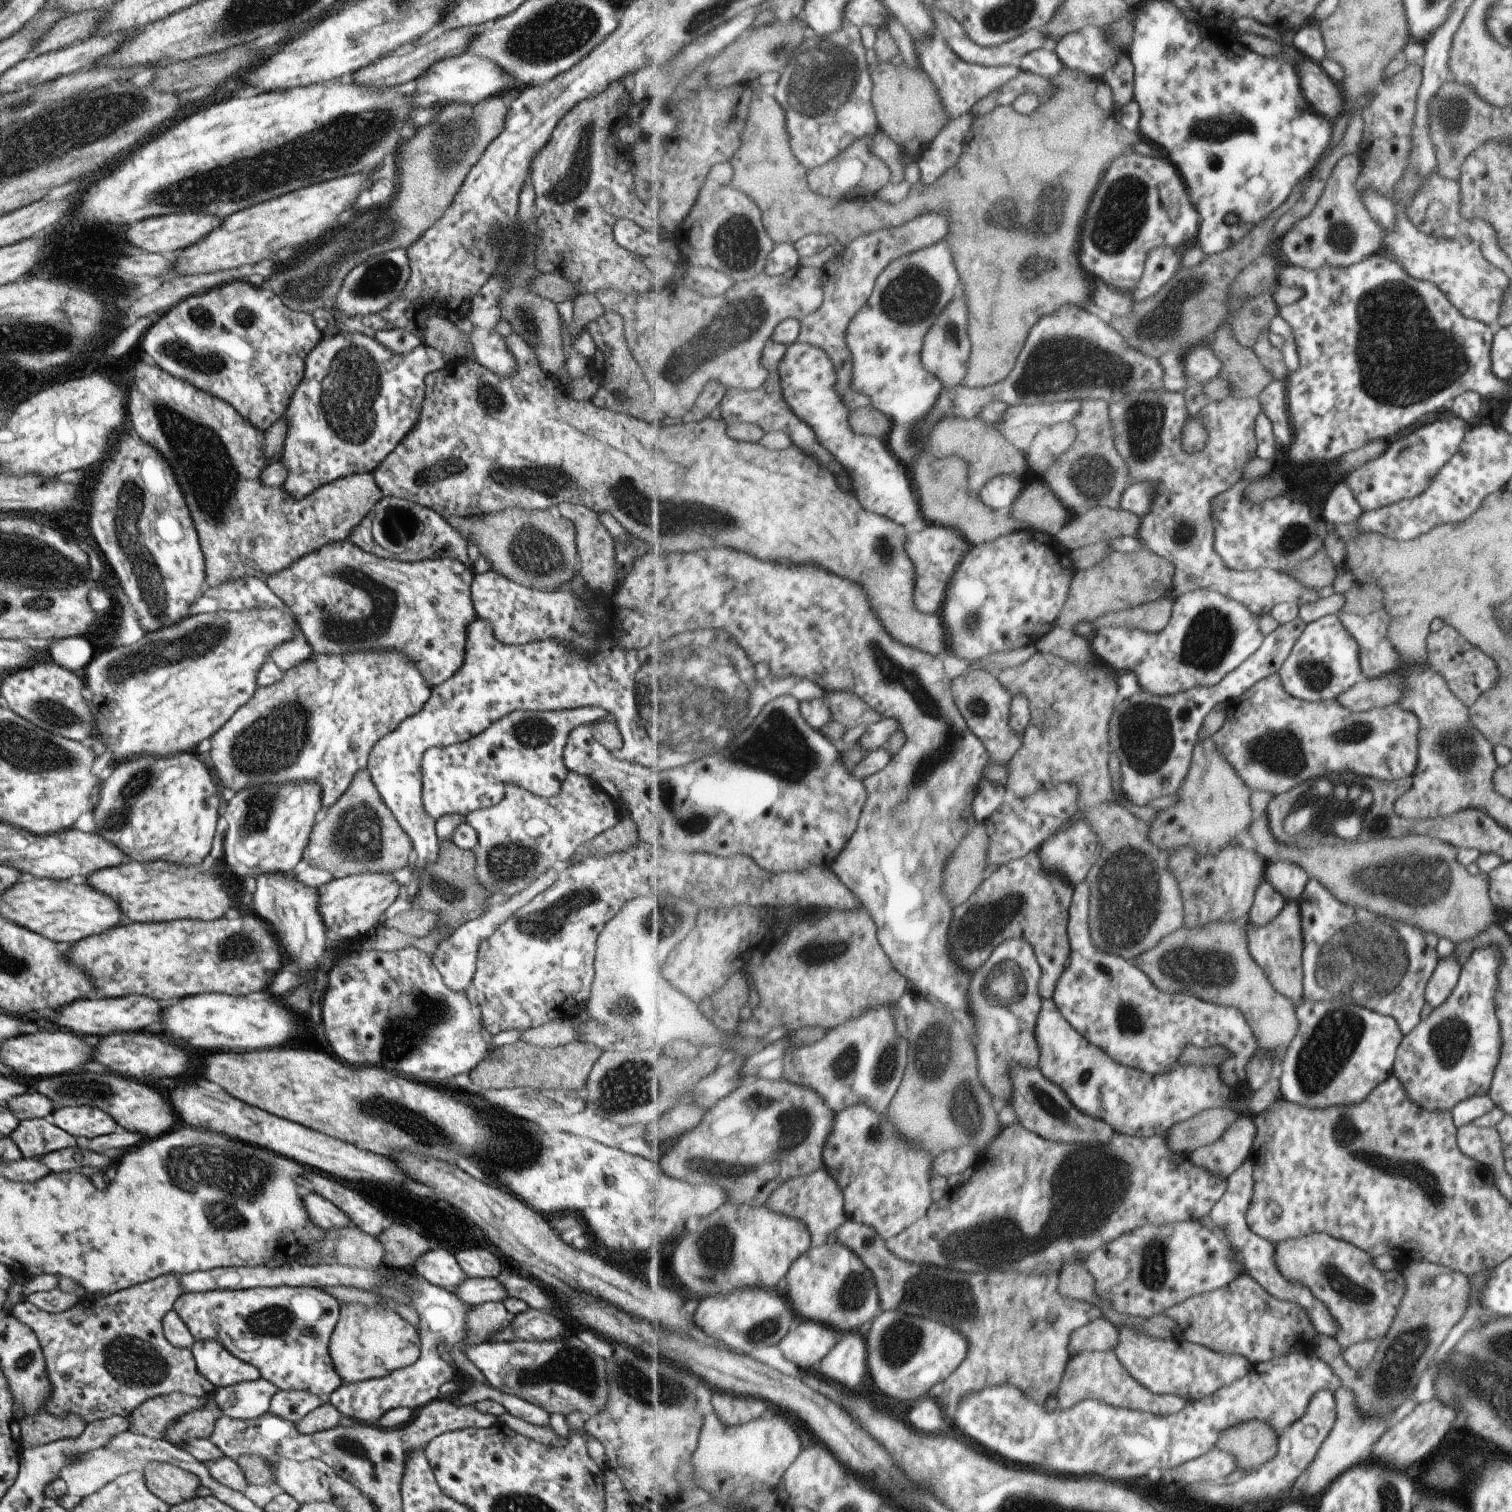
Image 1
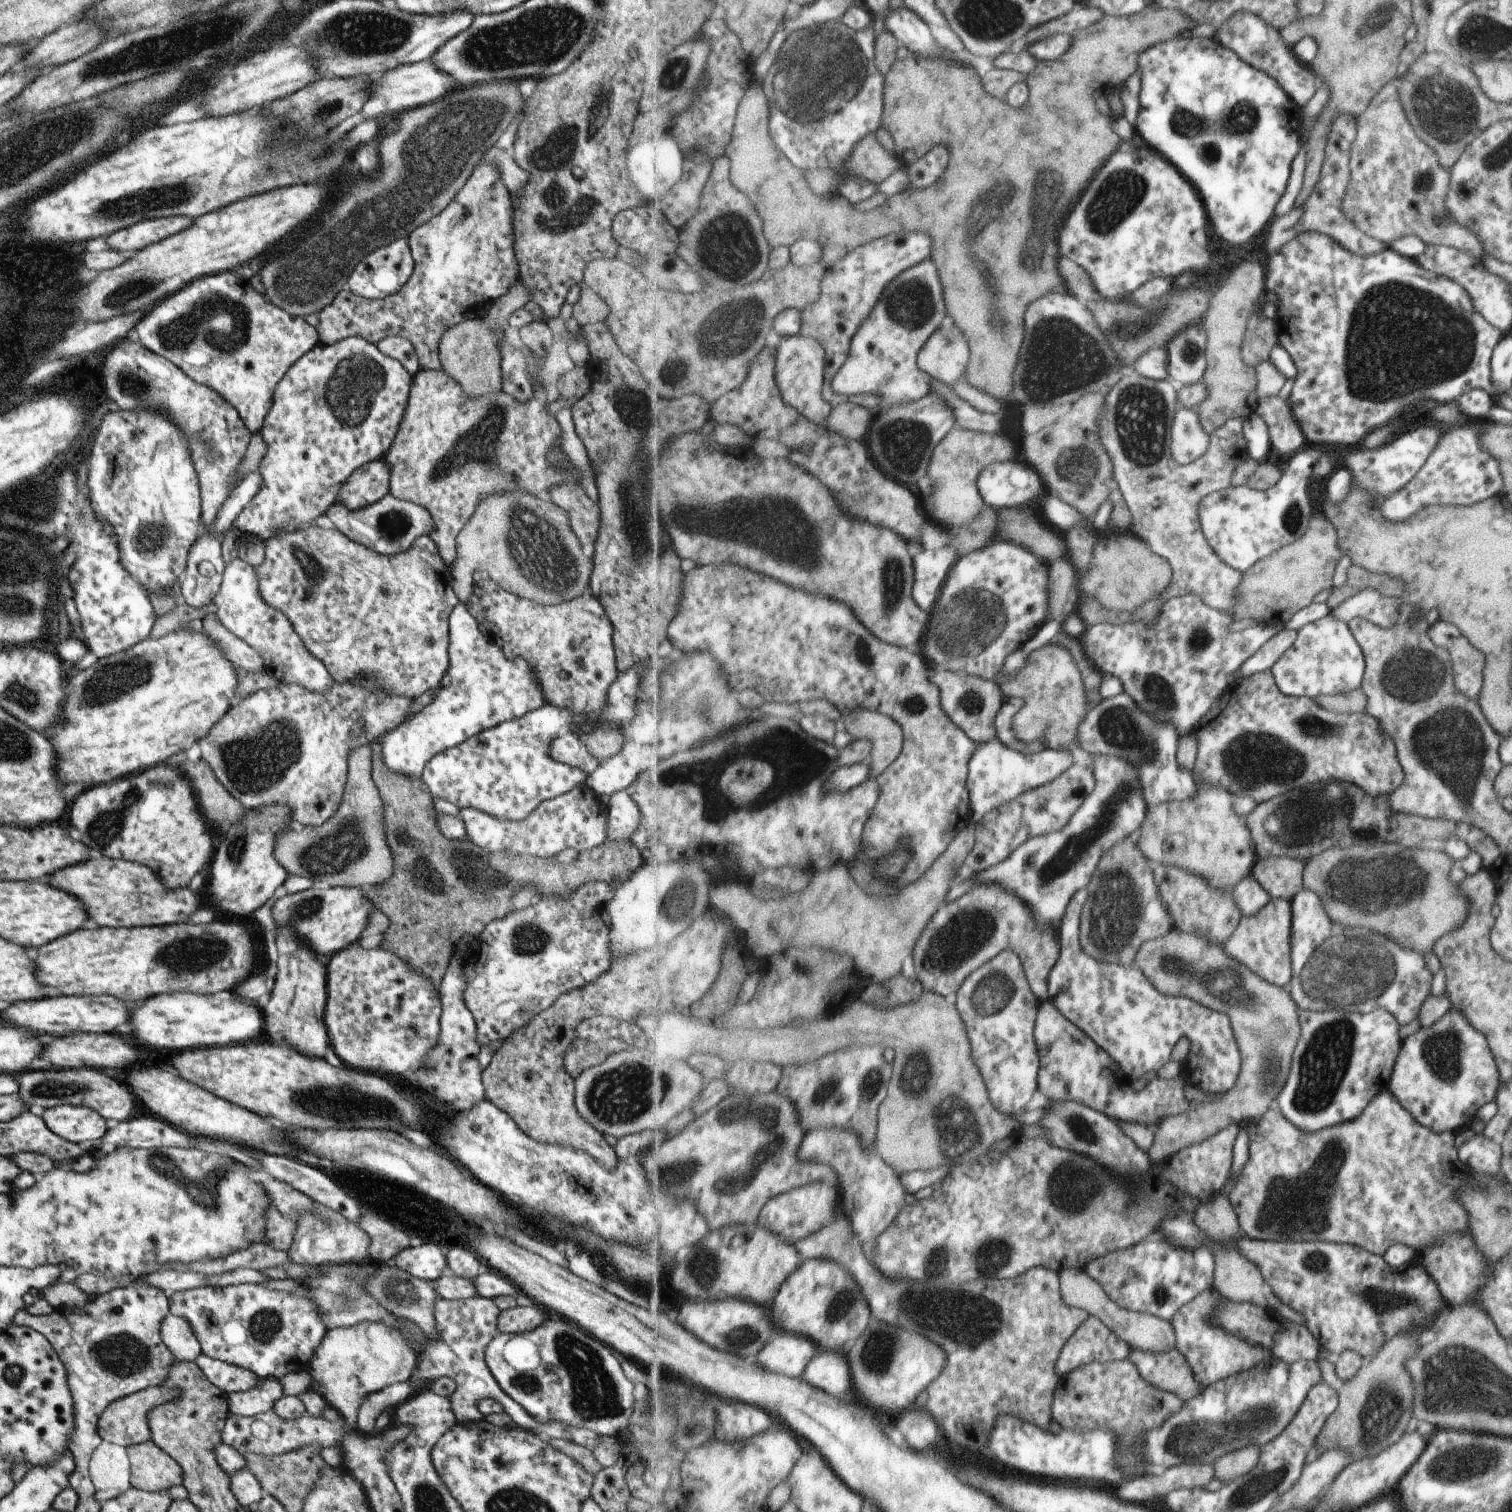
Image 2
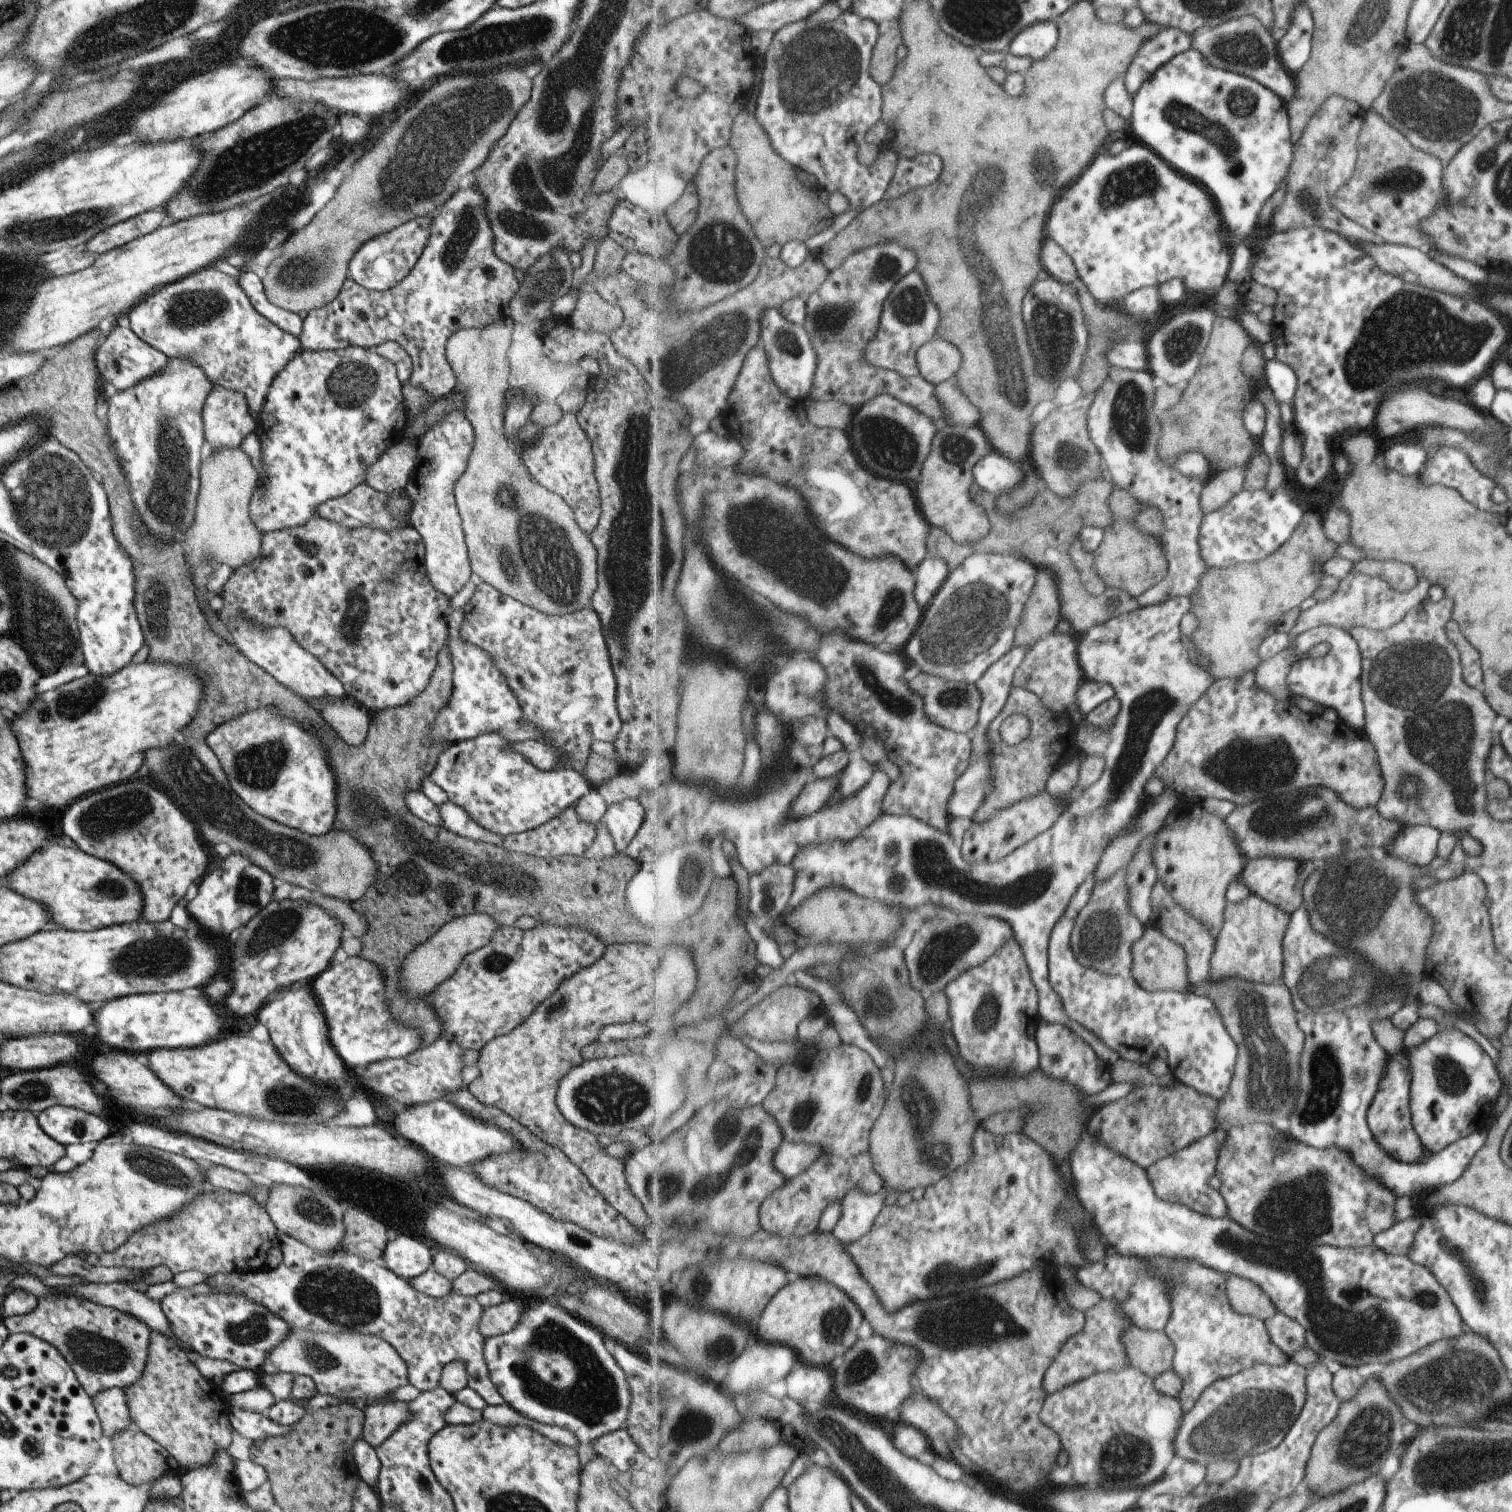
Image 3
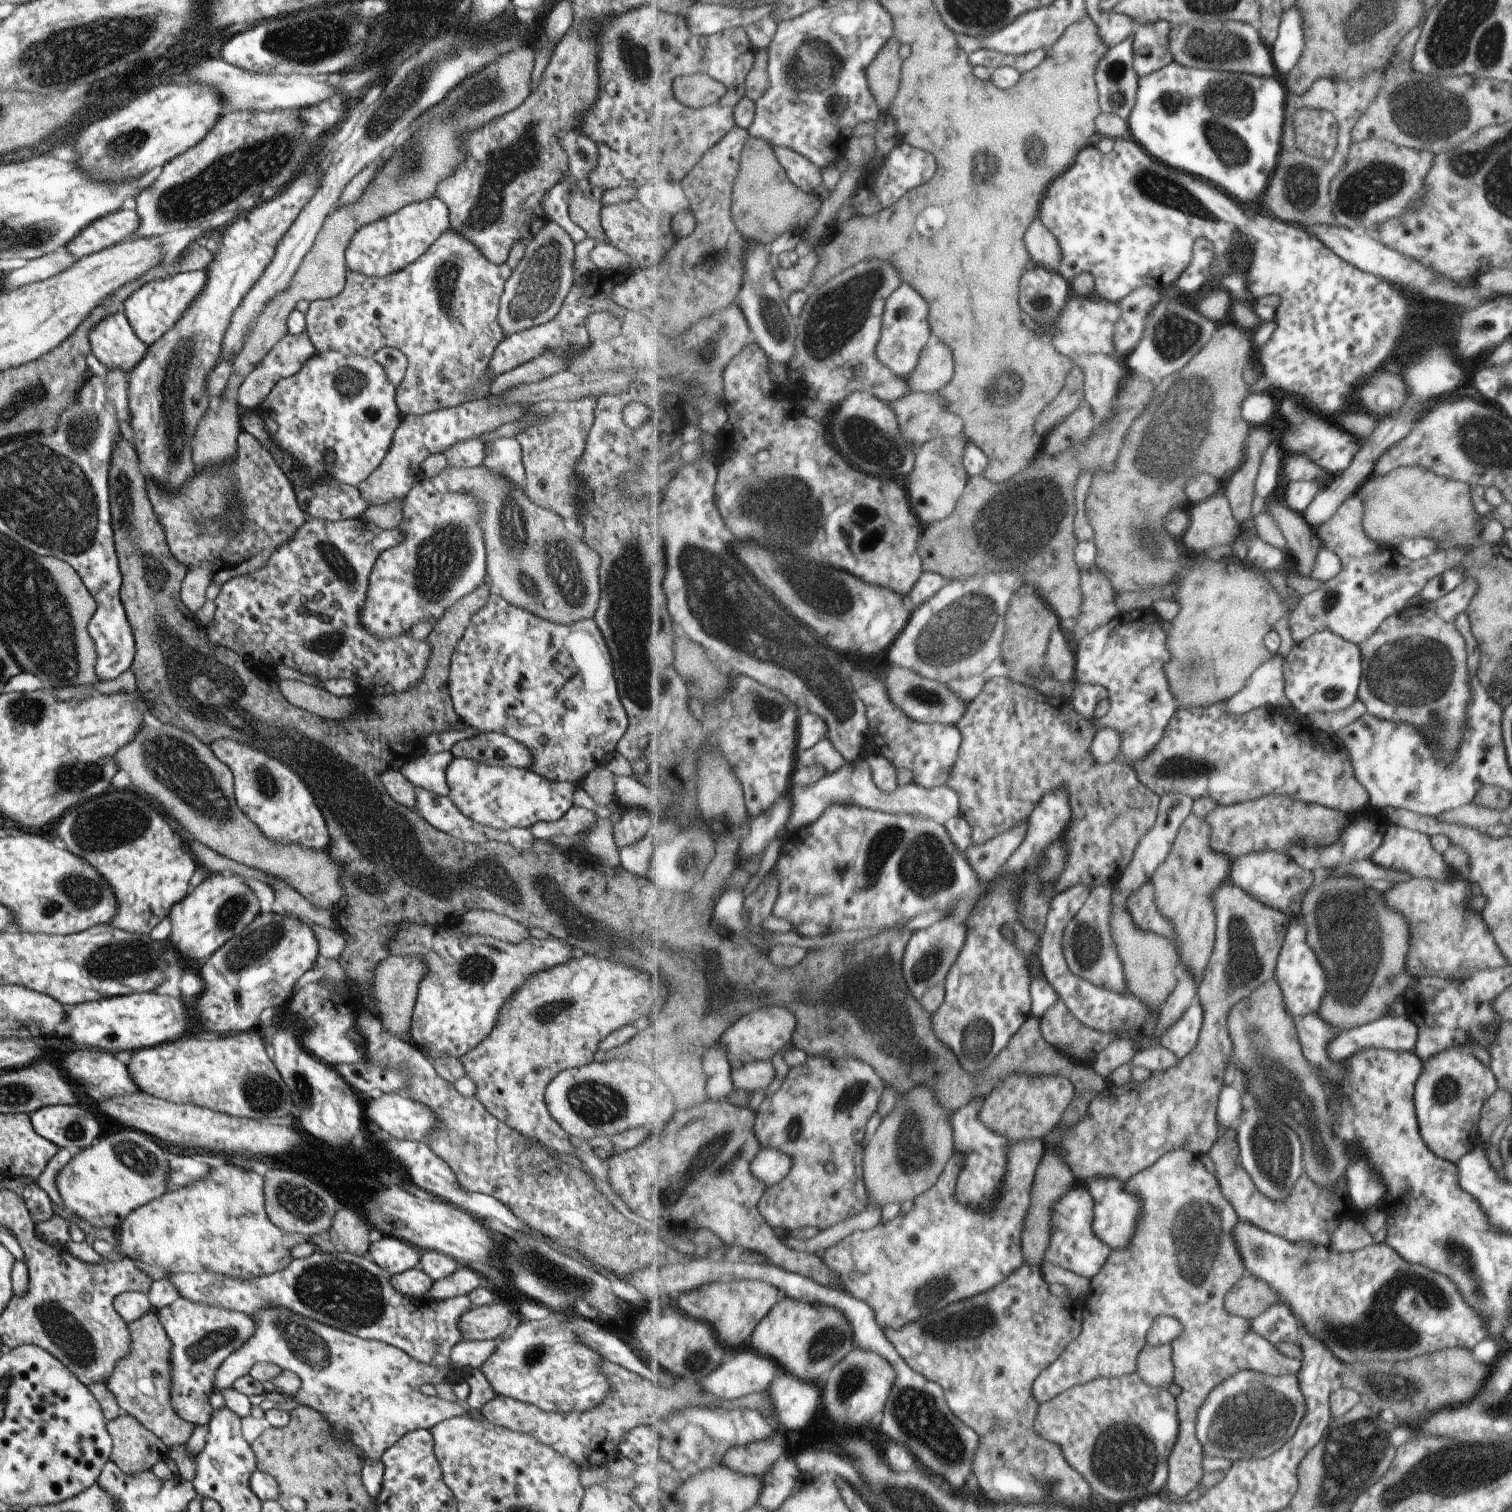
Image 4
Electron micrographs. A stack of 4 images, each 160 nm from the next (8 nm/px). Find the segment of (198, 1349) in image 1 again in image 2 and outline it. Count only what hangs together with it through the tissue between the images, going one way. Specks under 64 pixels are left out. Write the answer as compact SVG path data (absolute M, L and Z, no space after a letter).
M200 1353L194 1363L207 1377L207 1381L225 1396L252 1389L259 1382L258 1376L250 1370L209 1358L203 1353Z

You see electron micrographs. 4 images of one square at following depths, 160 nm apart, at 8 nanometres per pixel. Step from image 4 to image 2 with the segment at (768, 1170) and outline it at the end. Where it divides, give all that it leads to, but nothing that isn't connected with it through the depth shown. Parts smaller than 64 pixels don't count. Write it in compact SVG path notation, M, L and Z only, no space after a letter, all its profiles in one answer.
M843 1129L806 1130L798 1157L806 1163L830 1166L840 1180L839 1191L843 1198L844 1216L851 1221L854 1233L862 1243L874 1242L903 1213L907 1190L904 1176L886 1163L875 1150L862 1148L862 1141L852 1131Z

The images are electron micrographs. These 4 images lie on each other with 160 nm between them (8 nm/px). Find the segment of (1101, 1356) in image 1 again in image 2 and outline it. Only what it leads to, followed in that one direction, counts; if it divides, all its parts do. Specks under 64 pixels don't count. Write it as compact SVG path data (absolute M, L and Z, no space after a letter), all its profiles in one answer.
M1129 1359L1091 1363L1071 1372L1058 1382L1052 1404L1053 1419L1070 1431L1114 1431L1120 1437L1118 1444L1118 1466L1127 1478L1136 1471L1141 1473L1148 1462L1142 1459L1146 1446L1145 1433L1163 1426L1175 1413L1181 1412L1185 1401L1175 1393L1158 1389L1140 1372Z

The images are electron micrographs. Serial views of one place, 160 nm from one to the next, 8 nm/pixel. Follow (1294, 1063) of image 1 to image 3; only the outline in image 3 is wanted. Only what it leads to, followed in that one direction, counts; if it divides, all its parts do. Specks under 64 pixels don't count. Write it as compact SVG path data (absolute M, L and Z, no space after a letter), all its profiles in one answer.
M1393 999L1383 1003L1379 1007L1365 1005L1361 1008L1351 1007L1339 1012L1310 1013L1303 1014L1299 1019L1299 1026L1307 1033L1307 1044L1303 1049L1302 1058L1302 1091L1299 1093L1299 1102L1296 1104L1295 1112L1289 1117L1289 1133L1295 1140L1315 1147L1326 1149L1335 1147L1345 1151L1354 1161L1362 1173L1367 1177L1374 1177L1381 1187L1391 1191L1394 1197L1409 1196L1413 1190L1424 1188L1436 1188L1438 1186L1451 1184L1460 1177L1472 1162L1474 1154L1481 1150L1486 1142L1486 1130L1472 1132L1462 1139L1451 1143L1443 1151L1437 1154L1428 1154L1427 1160L1419 1163L1401 1163L1392 1159L1374 1140L1367 1124L1366 1115L1370 1104L1373 1102L1375 1091L1378 1090L1379 1079L1382 1079L1383 1067L1386 1067L1386 1058L1389 1056L1375 1042L1369 1024L1379 1019L1389 1018L1394 1012L1402 1007L1401 999Z

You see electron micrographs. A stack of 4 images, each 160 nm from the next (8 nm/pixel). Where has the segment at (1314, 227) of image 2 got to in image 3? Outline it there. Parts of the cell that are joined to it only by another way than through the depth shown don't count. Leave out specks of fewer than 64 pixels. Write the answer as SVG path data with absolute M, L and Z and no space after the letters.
M1339 94L1329 95L1315 111L1311 120L1307 123L1301 138L1294 143L1294 159L1291 163L1289 172L1286 174L1284 183L1286 184L1286 195L1282 205L1274 211L1269 220L1271 227L1276 231L1283 232L1297 227L1321 227L1322 229L1337 233L1340 237L1346 238L1352 244L1361 243L1383 243L1381 238L1377 238L1374 233L1369 232L1362 225L1358 225L1347 218L1338 209L1334 208L1332 203L1333 196L1354 174L1353 164L1355 160L1355 146L1357 146L1357 134L1361 134L1359 126L1361 124L1361 114L1359 106L1349 102L1349 98Z

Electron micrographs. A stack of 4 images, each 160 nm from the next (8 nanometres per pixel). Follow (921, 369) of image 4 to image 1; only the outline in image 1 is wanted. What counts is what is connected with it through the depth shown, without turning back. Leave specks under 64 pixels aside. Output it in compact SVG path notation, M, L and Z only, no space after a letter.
M959 296L955 302L951 301L943 310L926 336L922 350L923 364L931 374L942 381L945 387L955 388L967 376L967 362L971 354L971 340L967 336L967 320L969 320L967 300Z

